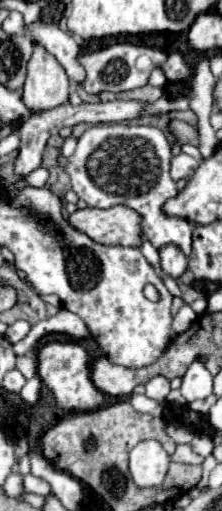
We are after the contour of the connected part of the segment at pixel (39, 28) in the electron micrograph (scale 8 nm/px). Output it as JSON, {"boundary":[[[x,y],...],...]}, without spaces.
{"boundary":[[[29,24],[27,26],[31,32],[31,38],[41,44],[43,48],[47,48],[47,52],[51,52],[59,64],[69,72],[69,80],[83,84],[85,80],[85,70],[79,62],[81,56],[81,44],[67,32],[63,32],[57,24]]]}

